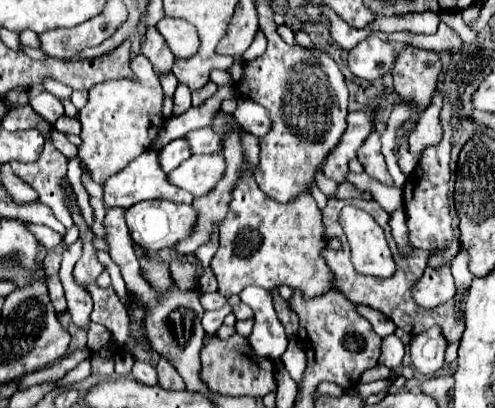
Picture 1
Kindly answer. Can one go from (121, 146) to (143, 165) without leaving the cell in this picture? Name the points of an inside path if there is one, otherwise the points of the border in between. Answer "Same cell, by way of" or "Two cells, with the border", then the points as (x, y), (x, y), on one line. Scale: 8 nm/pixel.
Two cells, with the border (113, 176), (119, 173), (119, 171), (124, 171), (124, 168), (131, 161), (134, 161), (142, 152), (148, 151), (151, 148)

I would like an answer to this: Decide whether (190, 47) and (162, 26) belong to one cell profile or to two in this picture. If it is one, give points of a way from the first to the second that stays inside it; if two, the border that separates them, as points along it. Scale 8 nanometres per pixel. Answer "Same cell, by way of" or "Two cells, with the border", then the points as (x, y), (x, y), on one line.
Same cell, by way of (176, 41)

